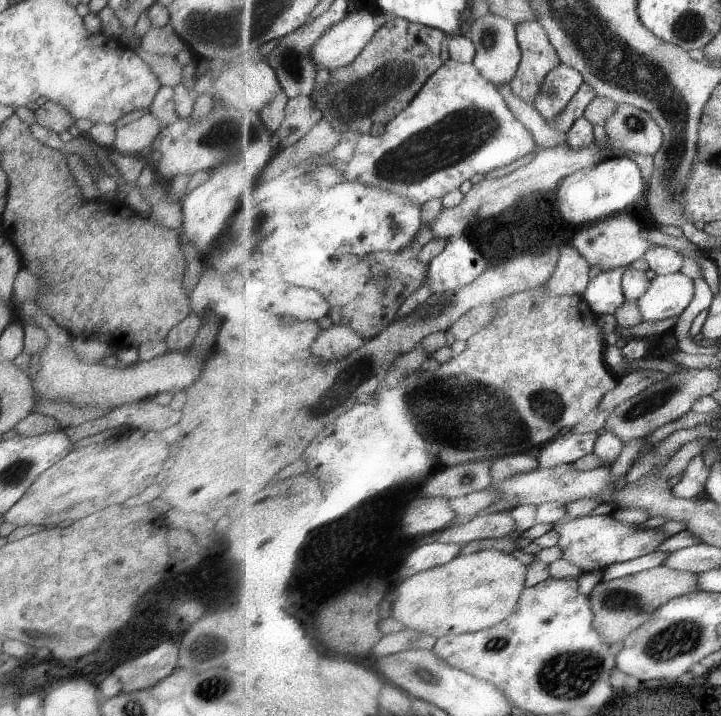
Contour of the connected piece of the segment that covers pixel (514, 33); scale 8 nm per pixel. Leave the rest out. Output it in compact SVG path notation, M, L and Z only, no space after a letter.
M492 12L480 17L480 20L474 24L474 32L472 32L471 39L478 49L474 64L488 80L492 80L499 87L514 80L523 60L518 28L519 26L514 24L513 20L508 20L508 18L495 15Z

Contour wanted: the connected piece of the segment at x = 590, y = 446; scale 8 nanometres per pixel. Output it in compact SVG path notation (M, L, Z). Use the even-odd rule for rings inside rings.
M601 431L586 434L565 432L542 447L541 466L552 468L561 464L572 464L595 452Z

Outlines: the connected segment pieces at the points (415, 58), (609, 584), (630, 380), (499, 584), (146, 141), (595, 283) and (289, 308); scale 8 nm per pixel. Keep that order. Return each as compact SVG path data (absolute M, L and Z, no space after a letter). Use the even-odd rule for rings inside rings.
M392 17L382 30L378 30L378 35L352 64L331 71L327 88L318 90L317 107L332 124L335 134L344 136L352 131L368 134L378 122L388 125L400 112L404 112L412 104L412 100L422 92L428 80L444 66L441 52L444 52L442 46L446 36L447 32L441 28L412 22L402 17Z
M662 565L638 574L624 576L624 578L616 578L616 580L601 580L593 588L589 597L593 601L598 632L604 634L610 644L610 642L625 643L628 636L632 636L638 628L649 623L660 608L664 608L666 604L678 597L695 592L700 592L698 574L674 570Z
M640 369L621 378L619 385L605 396L599 410L614 410L623 402L630 400L644 390L648 390L652 384L658 382L656 379L647 377L645 373L645 370Z
M491 549L461 554L452 562L416 574L399 586L400 600L394 605L394 617L422 634L438 638L478 632L480 628L504 622L517 611L528 579L529 565L513 553Z
M152 113L124 124L122 128L115 130L113 150L117 150L122 155L144 154L145 157L149 157L146 148L150 148L154 142L159 128L159 122Z
M614 268L614 270L602 271L590 281L585 297L592 308L600 315L615 315L628 297L624 292L623 280L629 268Z
M292 286L286 294L282 302L276 302L276 306L272 306L274 312L280 314L288 314L288 316L298 316L300 320L320 320L329 316L332 312L332 304L318 290L304 290L298 286Z

